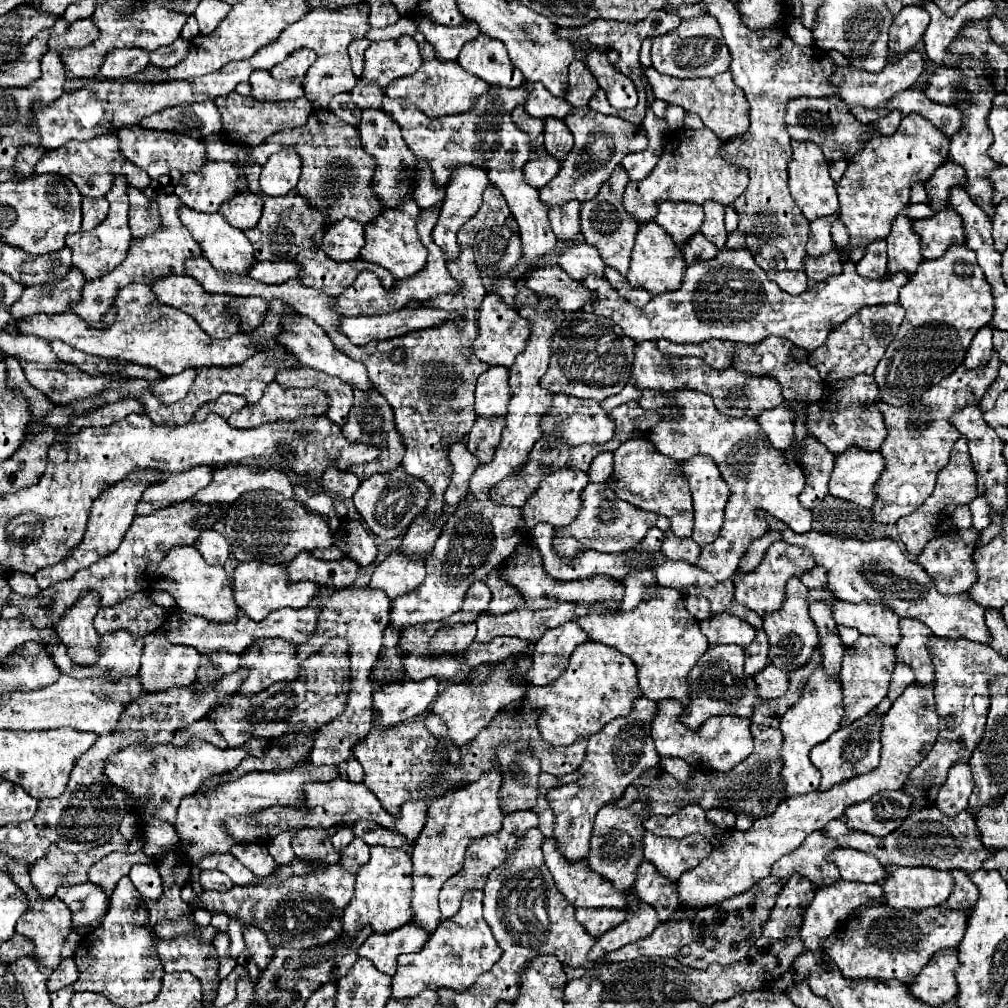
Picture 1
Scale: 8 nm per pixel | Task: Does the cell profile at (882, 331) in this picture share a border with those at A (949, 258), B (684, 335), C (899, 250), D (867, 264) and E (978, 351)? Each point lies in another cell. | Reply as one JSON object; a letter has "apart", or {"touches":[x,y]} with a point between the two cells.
{"A":{"touches":[894,336]},"B":{"touches":[867,306]},"C":"apart","D":"apart","E":"apart"}

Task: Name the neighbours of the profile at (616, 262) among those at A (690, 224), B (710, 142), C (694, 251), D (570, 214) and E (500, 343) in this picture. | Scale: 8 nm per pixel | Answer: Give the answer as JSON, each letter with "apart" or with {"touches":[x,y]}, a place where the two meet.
{"A":"apart","B":{"touches":[624,206]},"C":"apart","D":{"touches":[579,216]},"E":"apart"}

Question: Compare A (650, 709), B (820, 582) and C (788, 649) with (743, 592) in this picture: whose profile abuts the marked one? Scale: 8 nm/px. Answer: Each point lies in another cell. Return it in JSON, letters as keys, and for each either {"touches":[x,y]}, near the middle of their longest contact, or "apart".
{"A":"apart","B":{"touches":[806,572]},"C":{"touches":[784,599]}}

